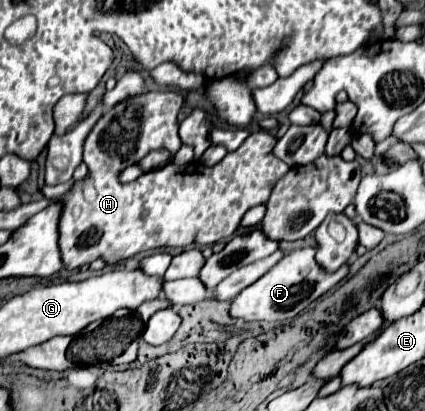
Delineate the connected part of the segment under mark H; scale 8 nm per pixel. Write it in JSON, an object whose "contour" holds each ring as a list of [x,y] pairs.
{"contour":[[[174,91],[144,92],[140,96],[124,100],[122,104],[116,104],[116,108],[104,112],[104,116],[96,122],[96,126],[92,128],[92,132],[84,142],[84,163],[88,166],[88,176],[76,182],[64,196],[56,200],[62,204],[60,250],[62,250],[62,262],[68,270],[76,270],[98,258],[104,258],[108,264],[118,264],[138,252],[154,248],[212,246],[214,242],[232,236],[242,216],[250,208],[264,204],[264,200],[268,200],[272,192],[274,182],[280,180],[290,170],[282,160],[272,156],[276,138],[260,130],[250,134],[248,140],[236,152],[226,154],[212,168],[202,166],[200,162],[192,166],[188,164],[188,168],[176,168],[174,164],[168,164],[168,168],[156,168],[152,172],[146,172],[136,182],[120,184],[118,180],[120,172],[130,164],[138,164],[154,148],[164,148],[170,154],[174,154],[182,146],[178,136],[178,112],[183,103],[183,97]]]}

